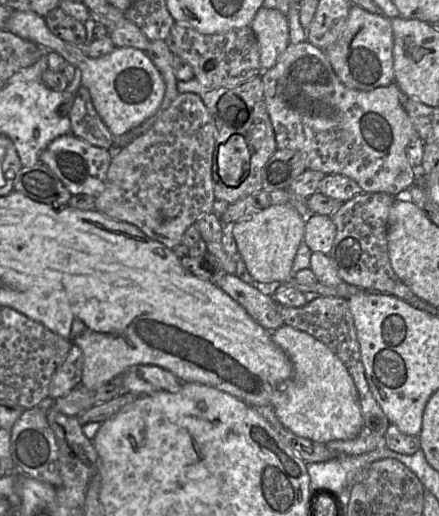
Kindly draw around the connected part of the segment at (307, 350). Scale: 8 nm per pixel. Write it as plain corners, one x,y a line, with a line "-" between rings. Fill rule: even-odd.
291,326
274,330
271,338
292,364
292,376
283,385
283,403
273,406
283,426
297,436
323,444
355,438
364,426
358,393
337,355
315,337

